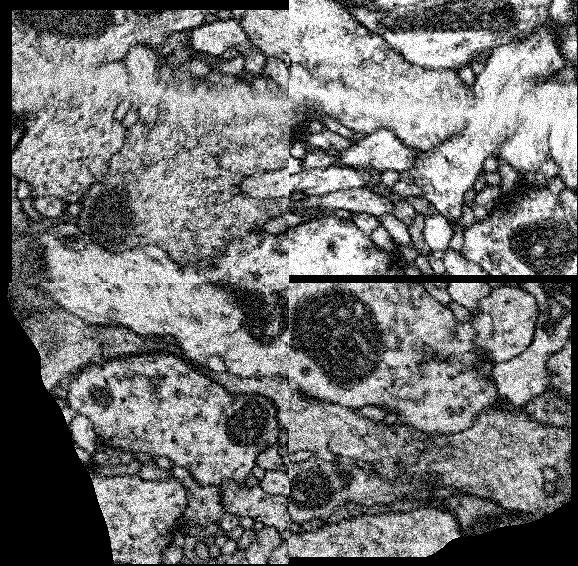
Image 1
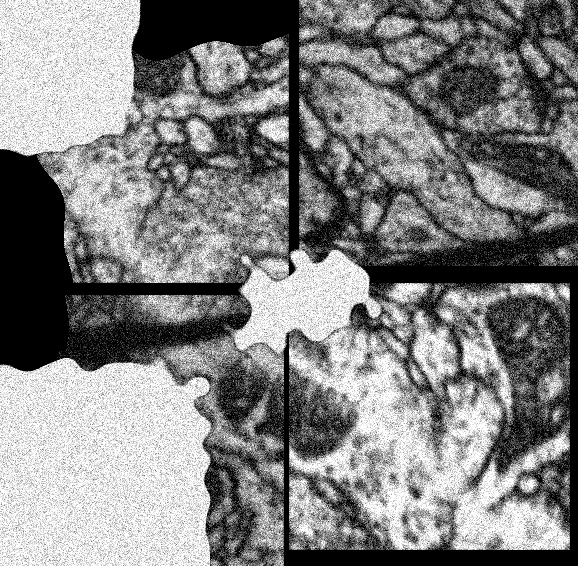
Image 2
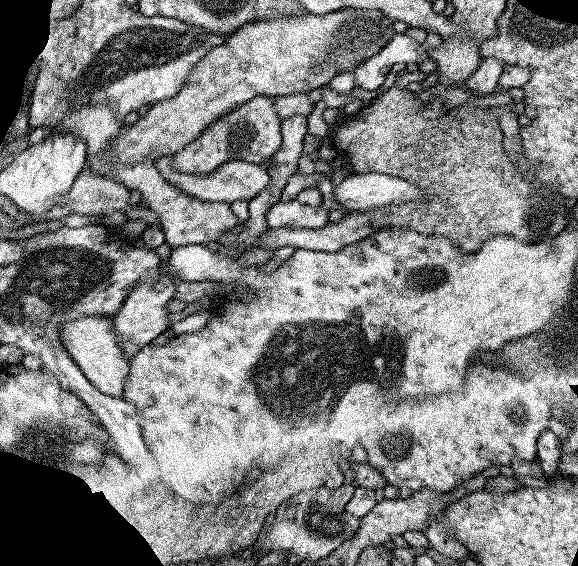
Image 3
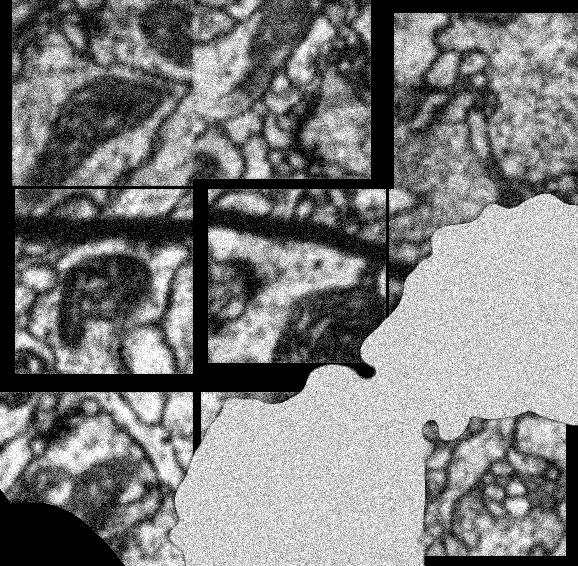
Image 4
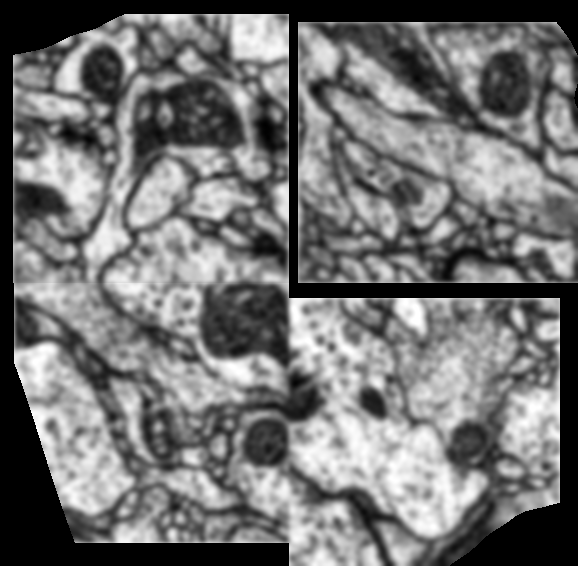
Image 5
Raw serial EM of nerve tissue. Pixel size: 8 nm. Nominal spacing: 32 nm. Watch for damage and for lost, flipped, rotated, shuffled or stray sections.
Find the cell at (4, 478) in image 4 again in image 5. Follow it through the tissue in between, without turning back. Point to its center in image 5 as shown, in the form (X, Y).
(44, 105)

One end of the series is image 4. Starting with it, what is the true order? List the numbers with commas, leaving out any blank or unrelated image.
4, 3, 5, 2, 1

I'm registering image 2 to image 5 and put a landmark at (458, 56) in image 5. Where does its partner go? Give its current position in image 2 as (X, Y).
(509, 119)

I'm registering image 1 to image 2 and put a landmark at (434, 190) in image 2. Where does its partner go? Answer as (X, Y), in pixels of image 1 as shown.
(365, 71)

